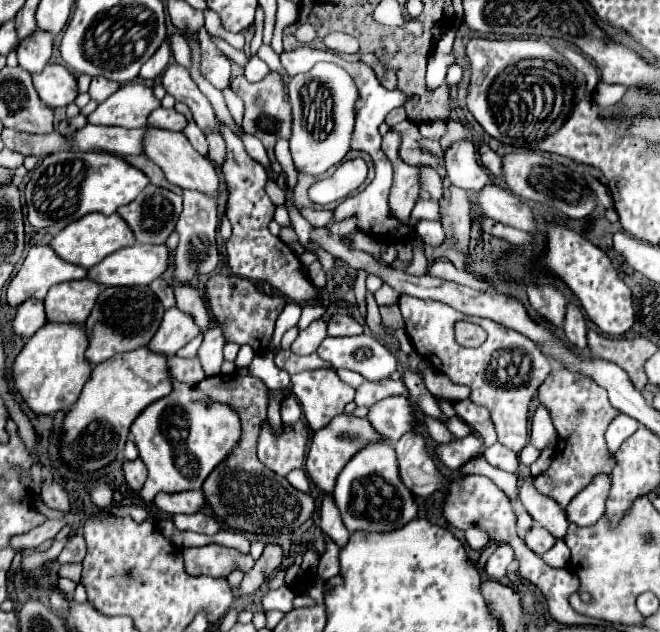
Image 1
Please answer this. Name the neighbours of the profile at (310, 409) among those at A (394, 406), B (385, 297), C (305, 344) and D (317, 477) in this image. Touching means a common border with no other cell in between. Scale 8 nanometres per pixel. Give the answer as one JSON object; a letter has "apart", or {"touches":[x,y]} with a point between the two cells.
{"A":"apart","B":"apart","C":"apart","D":{"touches":[328,423]}}

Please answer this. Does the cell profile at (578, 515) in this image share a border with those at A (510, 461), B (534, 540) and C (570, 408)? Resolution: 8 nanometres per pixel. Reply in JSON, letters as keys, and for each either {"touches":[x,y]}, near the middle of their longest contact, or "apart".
{"A":"apart","B":"apart","C":{"touches":[586,486]}}

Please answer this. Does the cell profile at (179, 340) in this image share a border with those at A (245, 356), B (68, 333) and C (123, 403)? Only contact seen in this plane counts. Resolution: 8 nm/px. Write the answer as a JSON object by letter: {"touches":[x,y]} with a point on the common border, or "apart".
{"A":"apart","B":"apart","C":{"touches":[156,352]}}

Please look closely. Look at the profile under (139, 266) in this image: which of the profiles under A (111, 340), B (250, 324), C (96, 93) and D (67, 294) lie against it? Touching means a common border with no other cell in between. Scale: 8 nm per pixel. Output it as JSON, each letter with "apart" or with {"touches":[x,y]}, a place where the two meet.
{"A":{"touches":[126,285]},"B":"apart","C":"apart","D":{"touches":[95,281]}}

